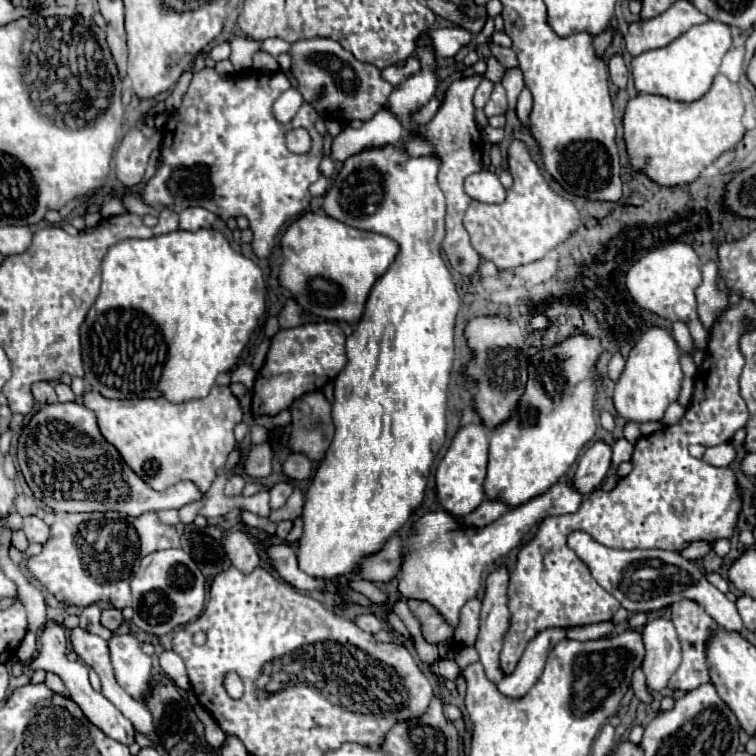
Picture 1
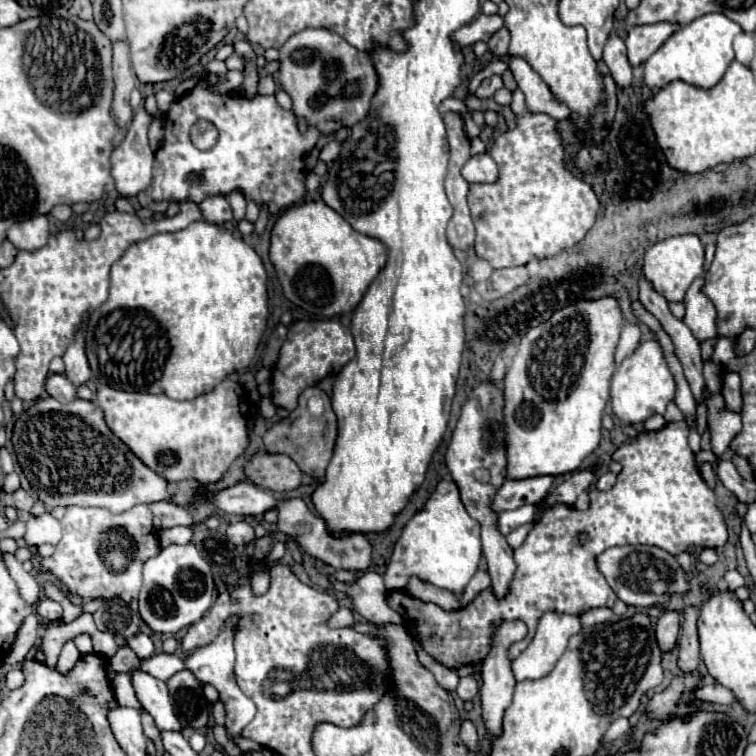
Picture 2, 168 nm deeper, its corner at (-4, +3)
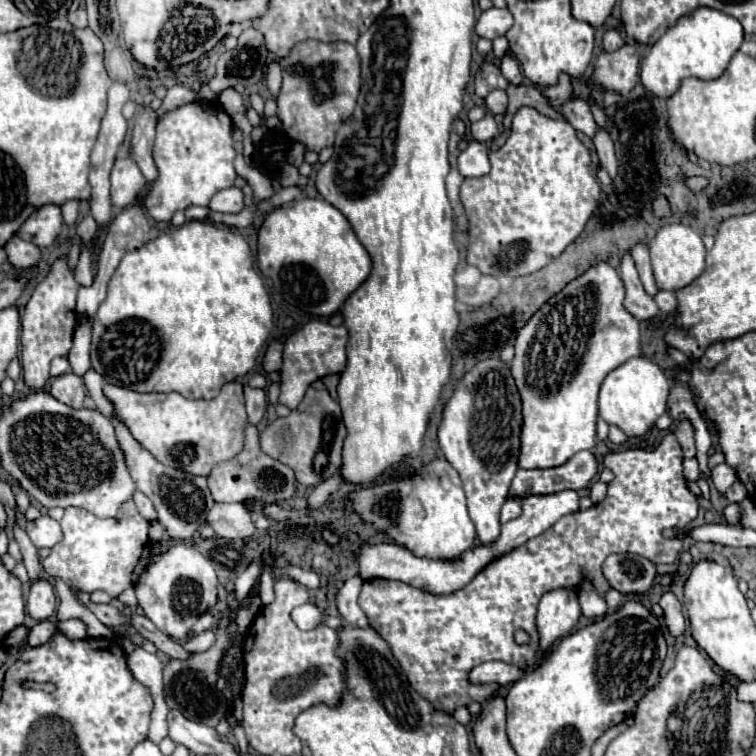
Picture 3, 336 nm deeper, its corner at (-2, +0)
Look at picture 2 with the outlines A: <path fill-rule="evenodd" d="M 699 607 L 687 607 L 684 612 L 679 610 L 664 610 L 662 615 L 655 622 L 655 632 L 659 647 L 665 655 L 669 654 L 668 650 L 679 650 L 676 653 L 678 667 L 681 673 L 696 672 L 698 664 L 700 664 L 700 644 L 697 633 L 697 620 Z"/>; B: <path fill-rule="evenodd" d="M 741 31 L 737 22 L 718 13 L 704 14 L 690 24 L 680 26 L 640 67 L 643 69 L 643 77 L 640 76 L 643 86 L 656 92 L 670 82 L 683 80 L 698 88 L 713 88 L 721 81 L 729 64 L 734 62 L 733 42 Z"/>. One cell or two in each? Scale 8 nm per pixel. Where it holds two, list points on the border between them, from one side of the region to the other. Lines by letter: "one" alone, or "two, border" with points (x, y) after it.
A: two, border (682, 612), (679, 630), (676, 648)
B: one

